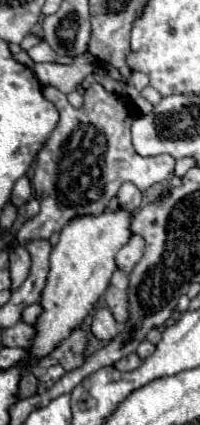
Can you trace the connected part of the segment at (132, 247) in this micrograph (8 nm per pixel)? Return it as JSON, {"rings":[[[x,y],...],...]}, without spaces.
{"rings":[[[132,235],[130,241],[116,253],[116,267],[124,273],[130,273],[134,265],[140,261],[140,255],[144,251],[144,241],[140,235]]]}

